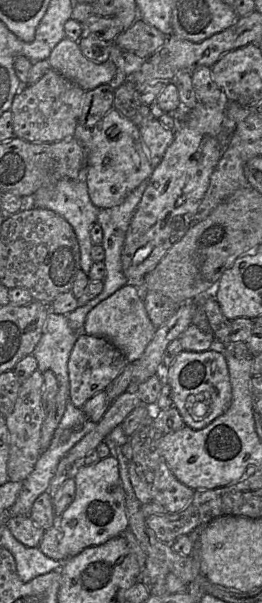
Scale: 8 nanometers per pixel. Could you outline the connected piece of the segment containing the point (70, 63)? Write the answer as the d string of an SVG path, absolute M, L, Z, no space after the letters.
M64 38L48 58L53 69L78 84L83 90L94 90L100 85L114 82L118 77L116 65L108 60L96 63L82 52L78 41Z

